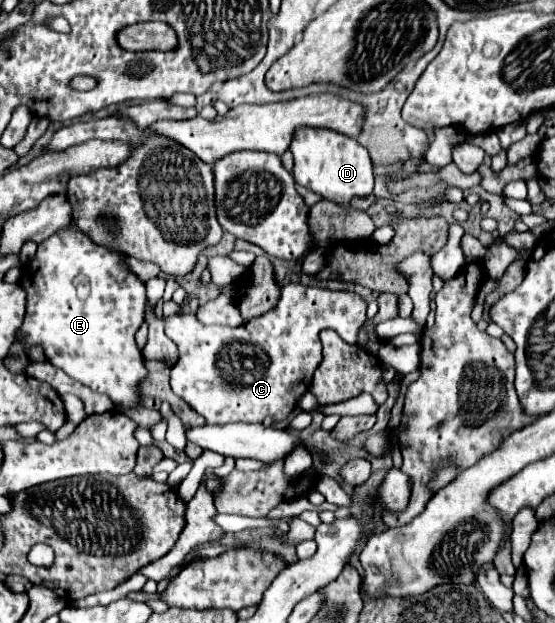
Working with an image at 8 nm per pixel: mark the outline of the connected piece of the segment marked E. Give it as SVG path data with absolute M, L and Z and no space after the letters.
M59 229L39 245L35 259L23 267L21 287L27 291L27 315L17 331L17 339L25 343L25 347L35 343L43 345L53 365L95 393L109 395L115 407L137 407L137 387L147 375L143 355L135 345L135 333L143 323L145 285L127 271L123 255L93 243L79 229Z

